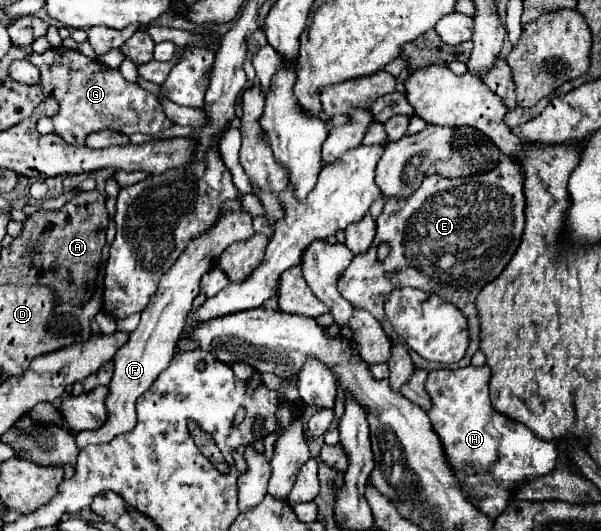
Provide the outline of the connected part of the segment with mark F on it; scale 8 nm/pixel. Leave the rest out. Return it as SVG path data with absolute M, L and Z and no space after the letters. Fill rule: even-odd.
M244 209L238 211L222 211L218 223L212 225L212 229L204 231L200 239L194 239L192 245L184 249L180 259L176 259L174 267L170 267L168 273L164 273L164 279L160 279L160 287L156 289L156 295L152 295L148 307L142 311L142 319L138 329L130 335L128 343L114 355L114 377L108 385L108 397L106 397L106 423L96 431L80 431L78 433L78 447L86 445L100 445L110 443L116 435L132 431L136 427L136 399L150 389L150 385L156 381L156 377L170 365L176 341L186 325L186 315L192 311L192 301L200 293L200 279L208 269L214 265L216 259L226 251L228 245L236 241L246 241L254 235L252 229L252 215Z

